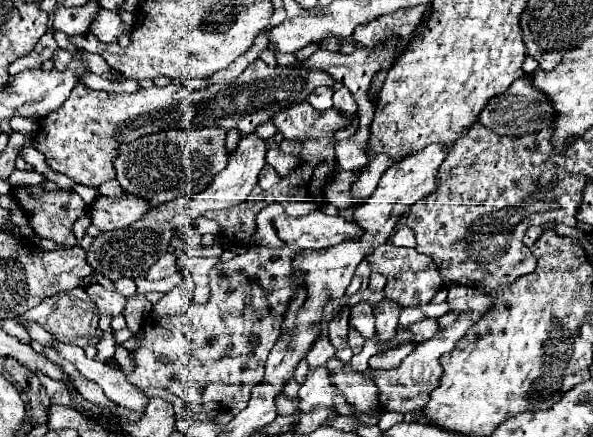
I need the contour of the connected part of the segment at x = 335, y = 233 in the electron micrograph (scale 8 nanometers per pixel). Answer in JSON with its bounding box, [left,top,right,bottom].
[273,210,363,250]

